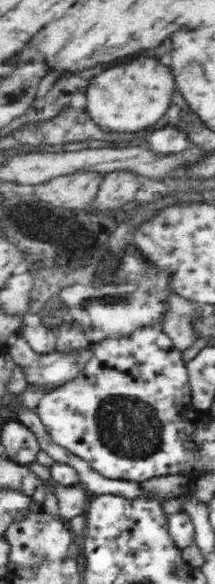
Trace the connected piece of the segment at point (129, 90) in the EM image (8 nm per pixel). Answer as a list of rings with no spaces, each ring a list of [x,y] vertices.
[[[139,58],[109,68],[91,80],[91,86],[87,88],[87,112],[103,132],[141,132],[153,126],[167,112],[173,94],[175,84],[169,68],[161,66],[157,60]]]

